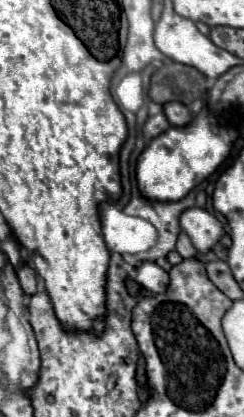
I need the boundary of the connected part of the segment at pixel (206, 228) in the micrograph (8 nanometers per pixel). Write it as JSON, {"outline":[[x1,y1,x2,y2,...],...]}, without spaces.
{"outline":[[197,206,187,208,181,214,179,224,185,230,185,234,191,238,199,254,211,250,223,236,223,224,205,208,197,208]]}

